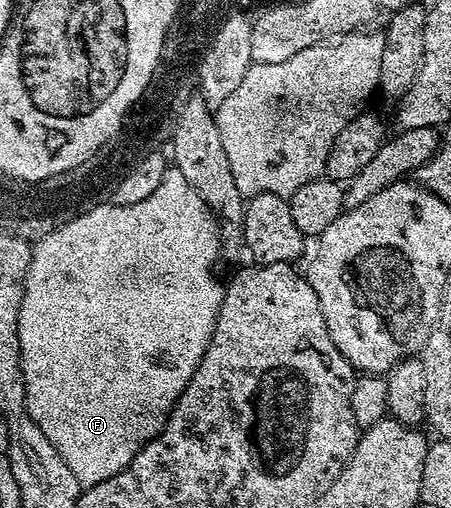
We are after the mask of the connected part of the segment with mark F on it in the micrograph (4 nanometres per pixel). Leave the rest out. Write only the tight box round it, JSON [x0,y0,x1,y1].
[17,183,225,489]

